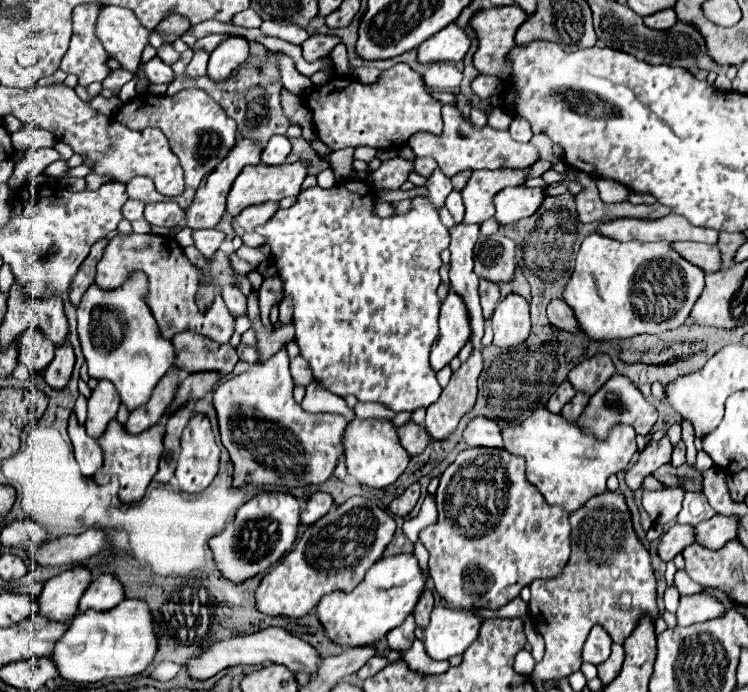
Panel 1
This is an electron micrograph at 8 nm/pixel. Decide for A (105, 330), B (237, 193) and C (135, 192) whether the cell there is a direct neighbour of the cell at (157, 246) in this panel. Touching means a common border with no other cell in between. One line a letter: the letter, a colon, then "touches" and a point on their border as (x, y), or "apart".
A: touches (146, 298)
B: apart
C: apart

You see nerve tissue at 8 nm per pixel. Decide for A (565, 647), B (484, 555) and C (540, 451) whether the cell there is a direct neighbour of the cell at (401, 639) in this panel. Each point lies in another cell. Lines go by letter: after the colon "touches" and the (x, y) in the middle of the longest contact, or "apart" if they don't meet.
A: apart
B: apart
C: apart

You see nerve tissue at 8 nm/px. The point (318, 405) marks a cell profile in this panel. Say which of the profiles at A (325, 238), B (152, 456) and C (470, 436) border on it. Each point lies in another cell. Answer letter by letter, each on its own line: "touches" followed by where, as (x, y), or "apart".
A: touches (328, 389)
B: apart
C: apart

